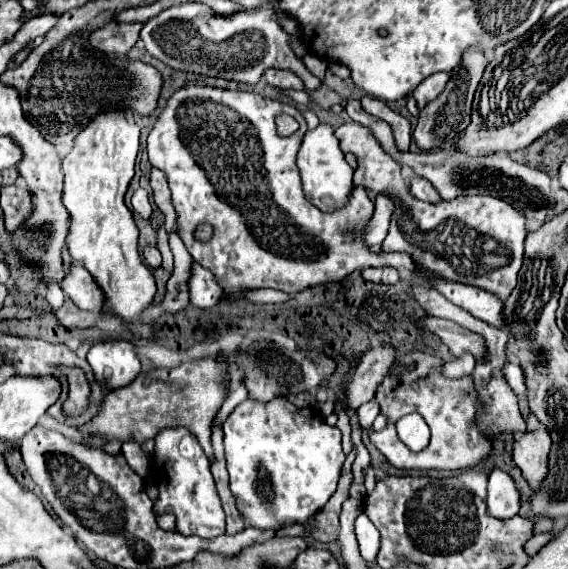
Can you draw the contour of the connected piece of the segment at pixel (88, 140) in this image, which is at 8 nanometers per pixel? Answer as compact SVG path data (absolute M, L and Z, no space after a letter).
M123 109L95 115L75 137L73 151L63 159L65 187L63 205L71 215L67 247L71 257L81 263L99 283L107 301L105 311L133 323L131 329L149 339L151 325L137 323L141 313L155 297L155 279L141 263L137 251L137 227L131 211L125 207L125 191L133 179L135 157L139 151L139 127L129 125Z

